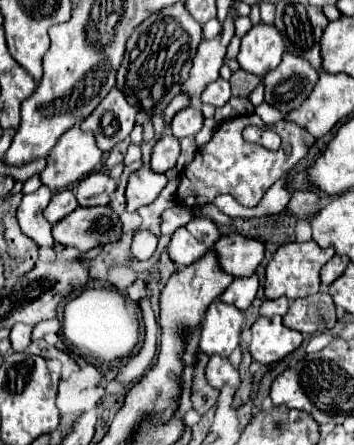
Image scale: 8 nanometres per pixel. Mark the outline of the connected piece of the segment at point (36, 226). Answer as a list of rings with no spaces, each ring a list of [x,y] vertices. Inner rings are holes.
[[[41,187],[31,195],[25,195],[19,209],[17,209],[17,219],[21,225],[21,231],[31,237],[39,247],[53,247],[55,241],[51,237],[51,223],[43,217],[43,209],[51,201],[51,191]]]

